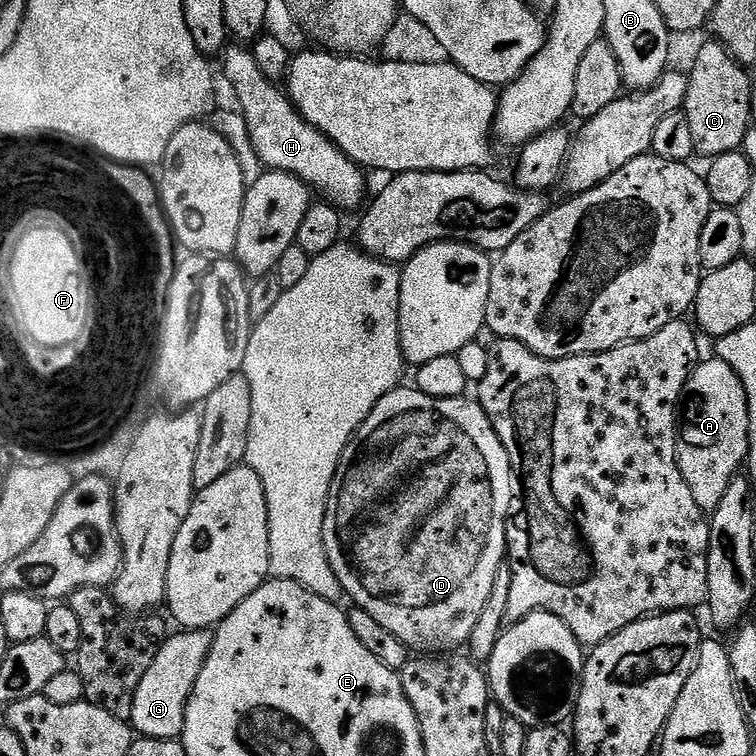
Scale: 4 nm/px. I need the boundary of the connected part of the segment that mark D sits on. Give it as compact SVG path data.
M415 386L404 387L396 387L378 401L366 422L362 422L362 426L352 435L352 440L342 454L328 495L328 509L324 519L324 549L330 558L334 574L338 574L338 582L342 582L345 597L349 601L353 600L351 603L355 607L366 610L366 614L386 626L386 630L390 630L390 634L394 634L394 638L398 638L413 653L452 654L467 645L474 625L482 615L482 606L486 606L486 598L490 598L490 590L494 590L498 566L505 563L510 535L508 507L512 504L514 469L506 454L506 446L502 446L484 407L475 399L439 400L422 394Z

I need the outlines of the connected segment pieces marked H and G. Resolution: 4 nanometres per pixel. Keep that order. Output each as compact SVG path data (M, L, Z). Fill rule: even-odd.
M232 47L222 56L224 76L240 103L238 111L246 118L246 126L250 130L250 138L254 142L260 163L273 172L289 172L290 175L297 176L319 195L321 192L324 195L321 197L327 198L341 209L359 209L365 203L365 169L354 163L333 140L327 140L319 130L300 117L287 95L281 89L279 92L276 89L279 87L268 80L266 74L262 74L251 47Z
M194 628L176 630L171 636L172 633L161 643L154 662L150 662L150 670L146 670L134 694L130 724L141 737L149 740L183 737L188 699L194 690L194 682L198 682L198 674L202 674L202 666L206 666L213 633L206 628Z

